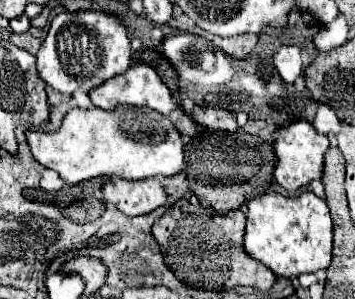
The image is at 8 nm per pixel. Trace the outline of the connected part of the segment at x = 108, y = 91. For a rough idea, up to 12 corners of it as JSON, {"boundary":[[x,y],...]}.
{"boundary":[[148,64],[90,92],[94,106],[146,106],[168,116],[172,92]]}

